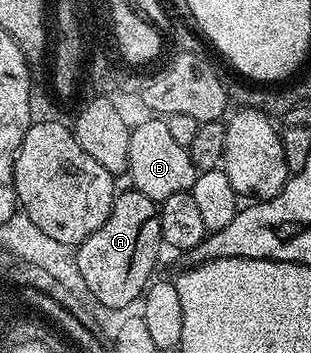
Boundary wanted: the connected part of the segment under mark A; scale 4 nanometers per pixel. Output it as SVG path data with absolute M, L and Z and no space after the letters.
M135 190L117 191L112 197L110 214L94 234L90 234L75 249L74 255L78 270L81 271L82 282L89 287L94 298L102 307L126 309L135 305L144 295L144 289L153 279L152 271L156 268L156 259L160 256L162 241L160 238L160 210L157 201L146 198L146 194Z

